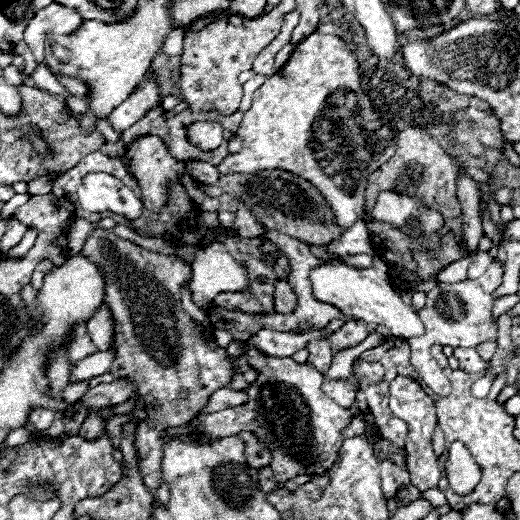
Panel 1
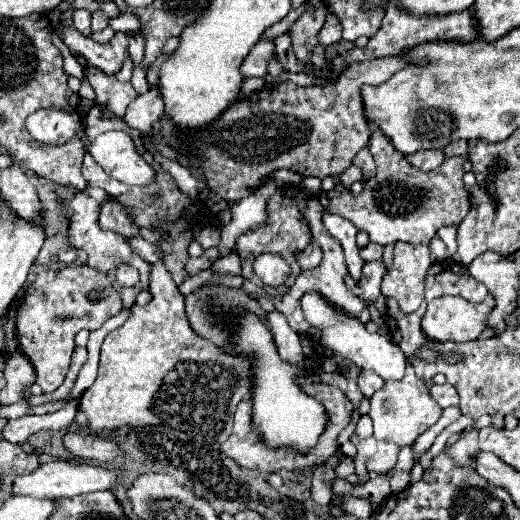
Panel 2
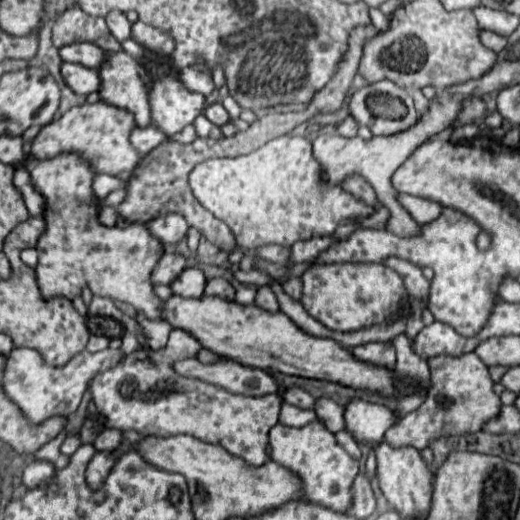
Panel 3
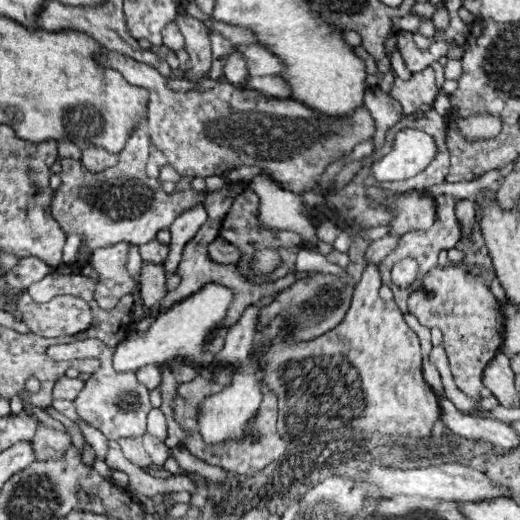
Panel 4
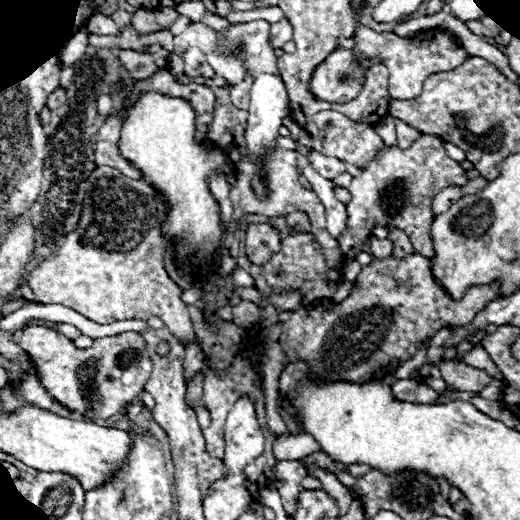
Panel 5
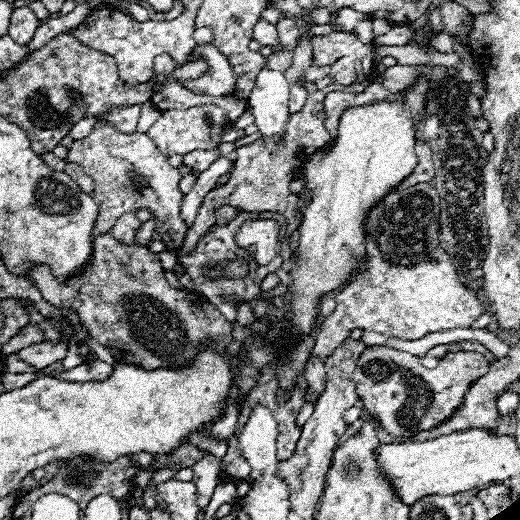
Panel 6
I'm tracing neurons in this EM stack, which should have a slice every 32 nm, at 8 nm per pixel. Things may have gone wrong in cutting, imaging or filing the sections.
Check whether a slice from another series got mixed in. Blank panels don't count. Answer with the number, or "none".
3

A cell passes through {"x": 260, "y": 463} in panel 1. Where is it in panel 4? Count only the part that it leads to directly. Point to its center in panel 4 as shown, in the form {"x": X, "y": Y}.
{"x": 97, "y": 160}

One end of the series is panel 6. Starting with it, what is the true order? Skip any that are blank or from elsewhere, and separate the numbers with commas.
6, 5, 2, 4, 1

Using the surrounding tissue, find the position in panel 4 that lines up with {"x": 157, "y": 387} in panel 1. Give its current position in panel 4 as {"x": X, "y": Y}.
{"x": 188, "y": 110}

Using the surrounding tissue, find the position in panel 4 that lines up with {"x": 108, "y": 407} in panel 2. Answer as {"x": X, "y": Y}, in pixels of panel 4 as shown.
{"x": 408, "y": 409}

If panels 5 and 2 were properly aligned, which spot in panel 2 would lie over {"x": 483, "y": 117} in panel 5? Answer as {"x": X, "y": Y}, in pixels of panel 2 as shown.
{"x": 513, "y": 187}

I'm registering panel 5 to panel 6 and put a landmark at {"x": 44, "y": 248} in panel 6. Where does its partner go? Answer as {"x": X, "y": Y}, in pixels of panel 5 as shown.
{"x": 475, "y": 272}

